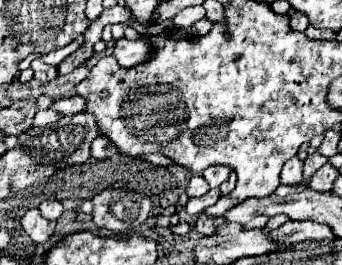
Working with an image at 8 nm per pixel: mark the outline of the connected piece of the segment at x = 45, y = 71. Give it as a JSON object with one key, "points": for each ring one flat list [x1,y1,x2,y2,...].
{"points":[[39,58,31,62,31,68,35,72,35,78,41,80,41,82,51,82,57,78,57,66,49,66,45,62,41,62]]}

